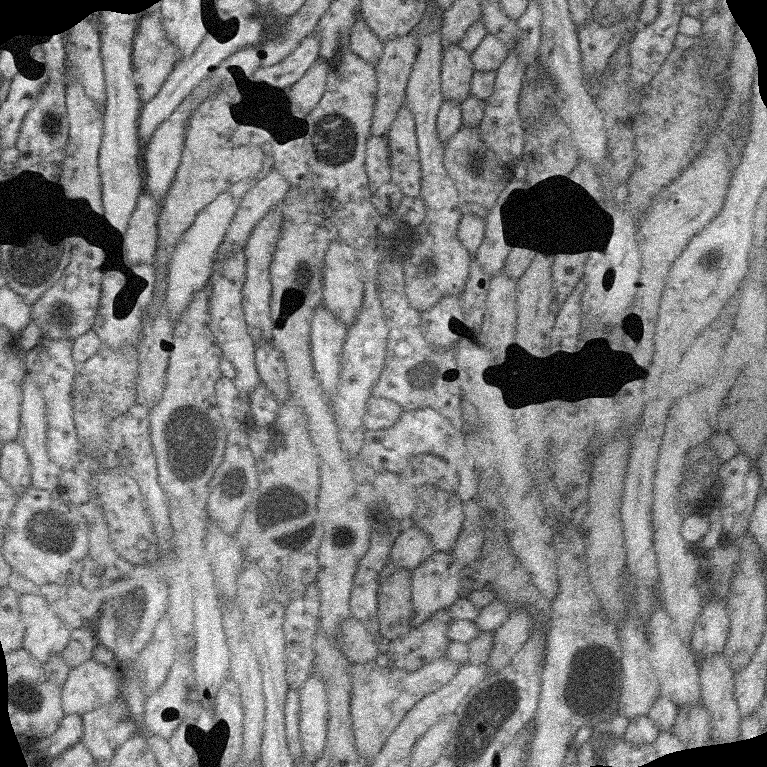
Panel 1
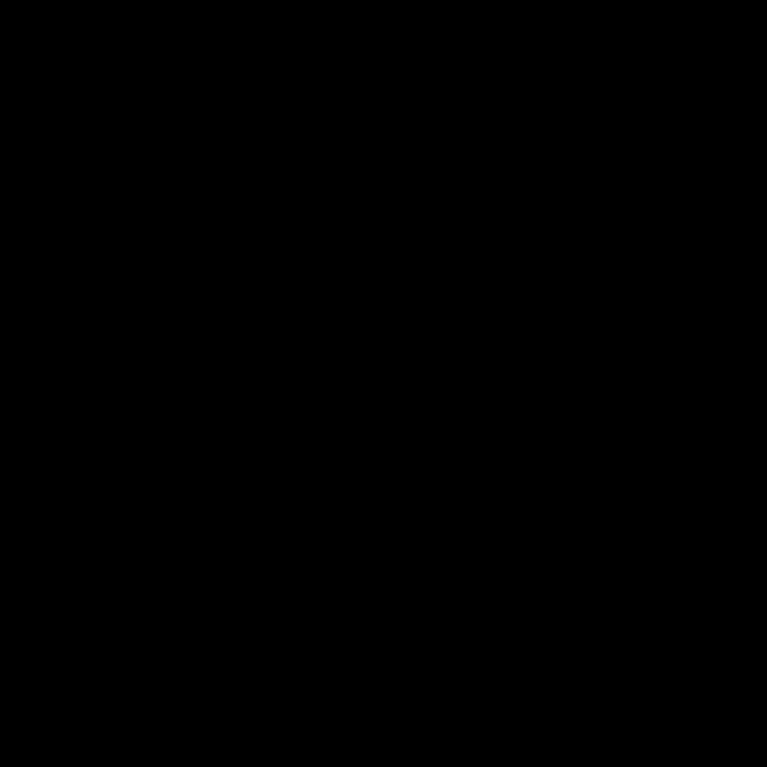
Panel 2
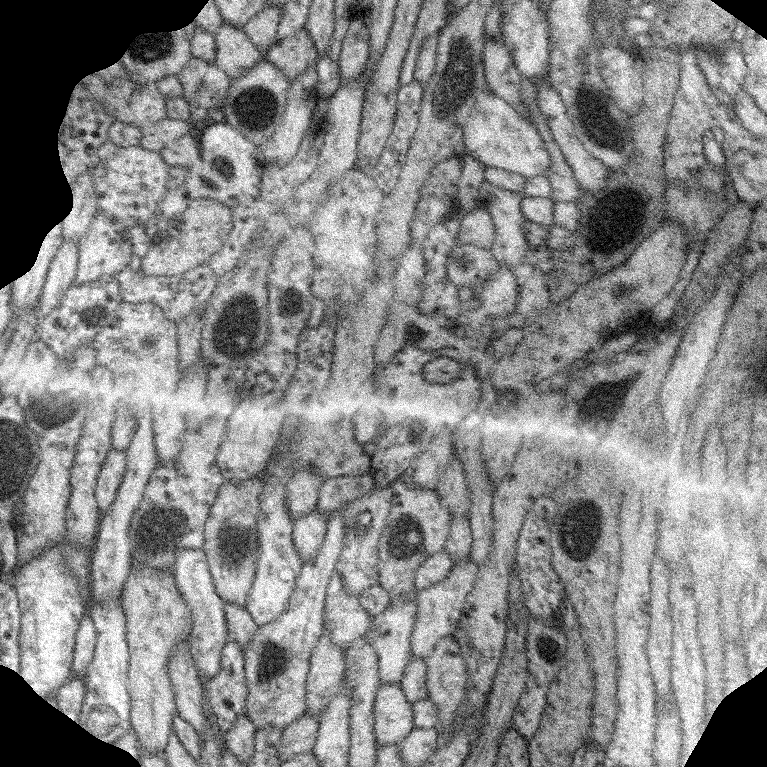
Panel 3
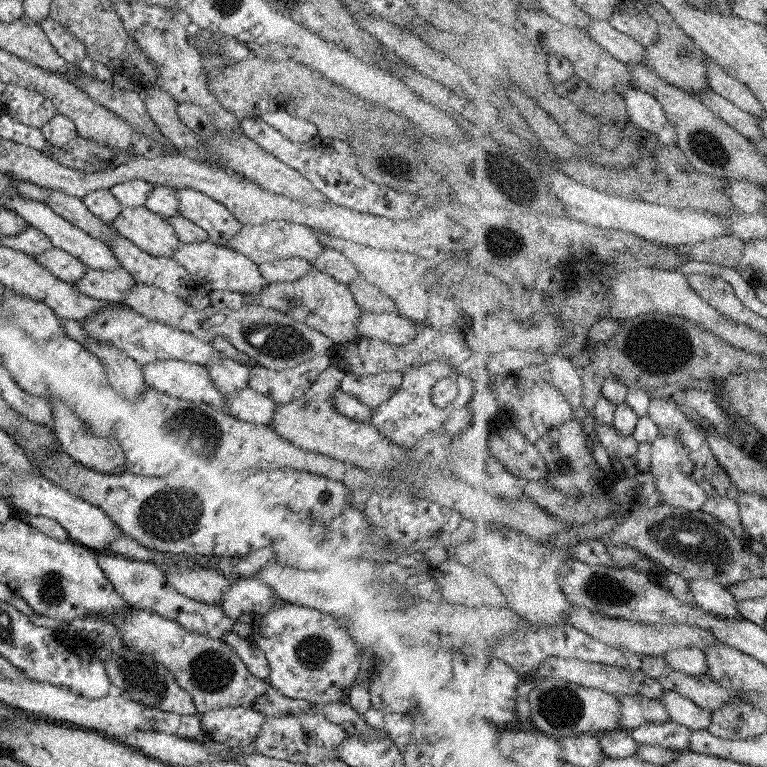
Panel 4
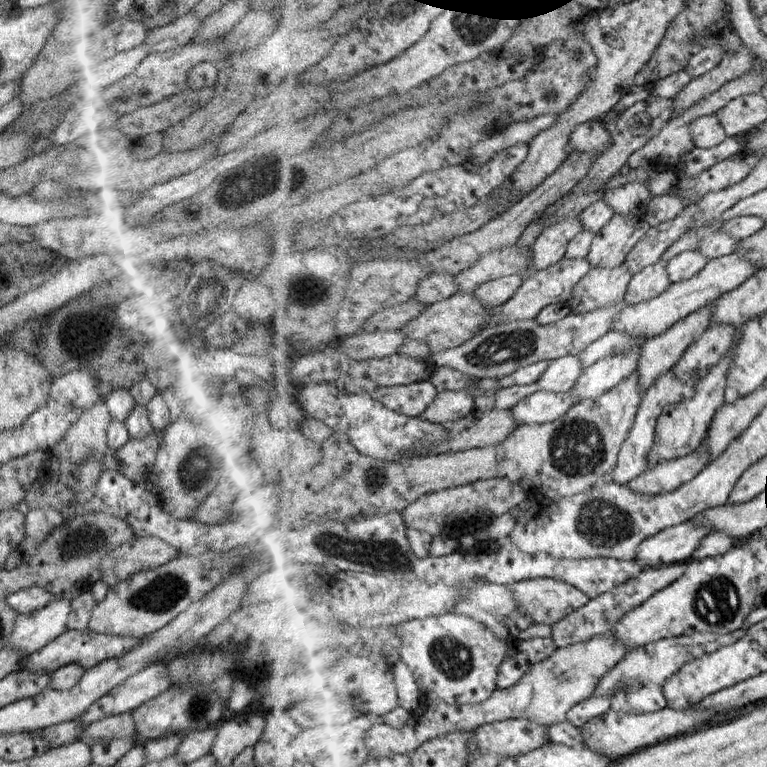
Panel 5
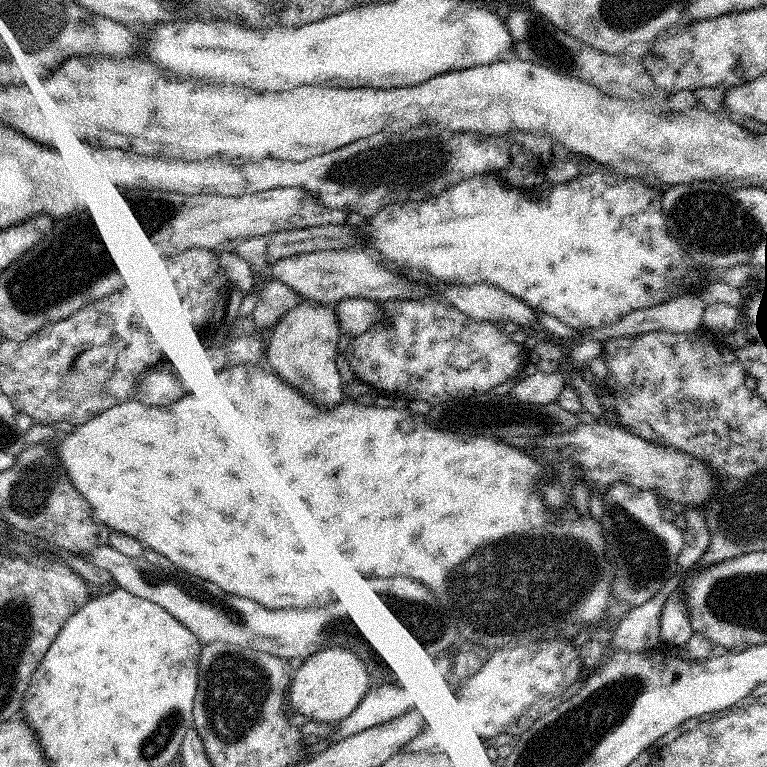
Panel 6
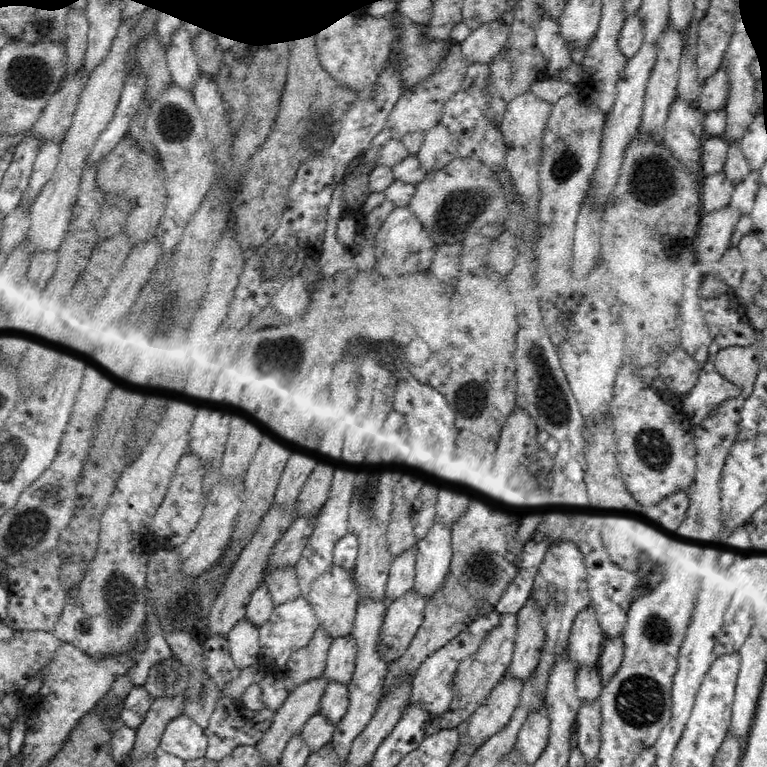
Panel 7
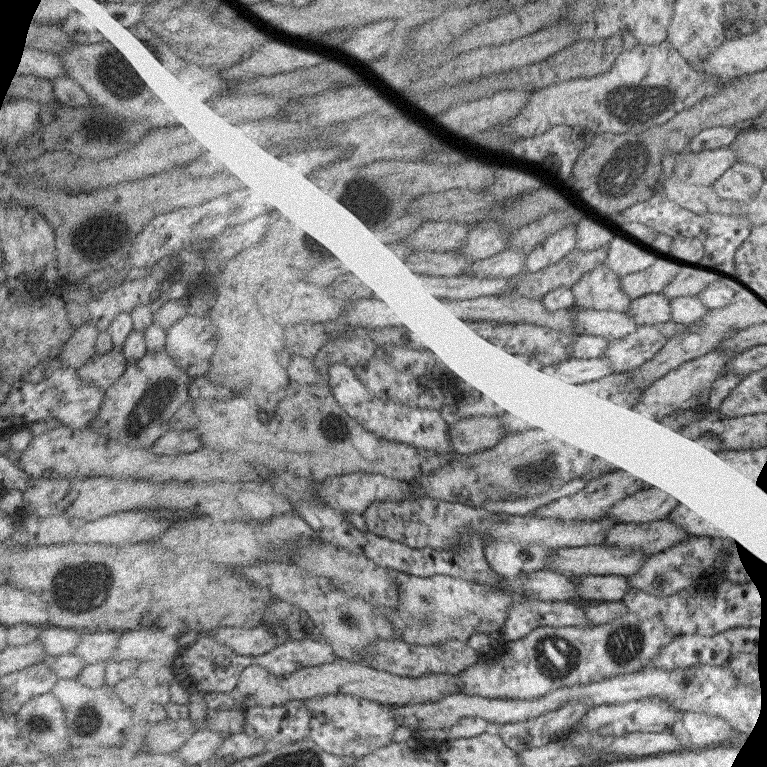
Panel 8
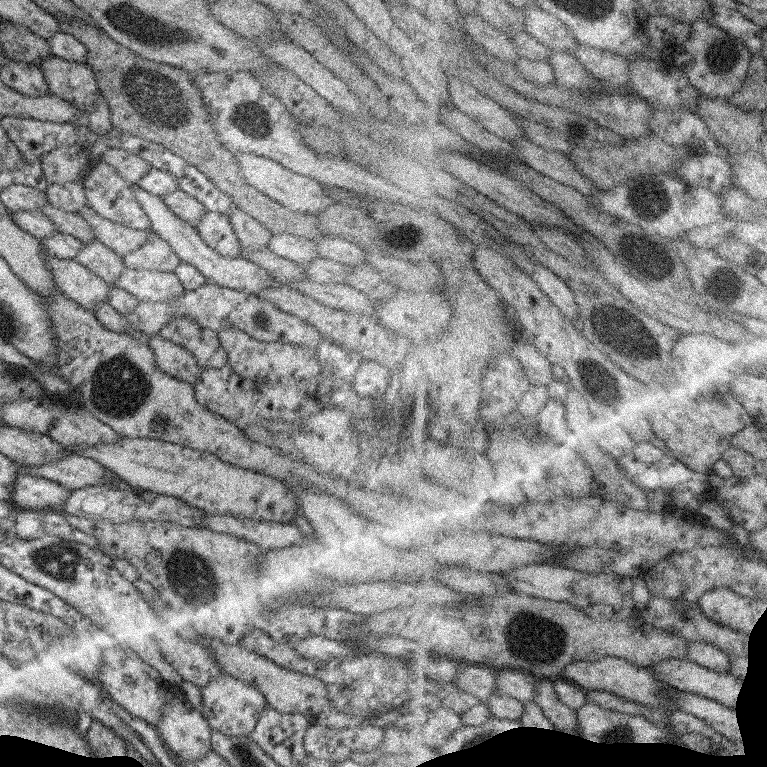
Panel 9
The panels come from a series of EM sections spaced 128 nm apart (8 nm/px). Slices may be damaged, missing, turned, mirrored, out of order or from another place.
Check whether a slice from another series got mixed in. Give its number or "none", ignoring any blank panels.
6

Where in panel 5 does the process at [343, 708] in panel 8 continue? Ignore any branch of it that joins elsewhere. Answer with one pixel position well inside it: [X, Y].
[493, 743]

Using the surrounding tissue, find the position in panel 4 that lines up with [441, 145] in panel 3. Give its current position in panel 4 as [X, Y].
[637, 521]

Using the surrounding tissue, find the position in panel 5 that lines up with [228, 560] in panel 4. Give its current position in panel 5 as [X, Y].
[540, 563]

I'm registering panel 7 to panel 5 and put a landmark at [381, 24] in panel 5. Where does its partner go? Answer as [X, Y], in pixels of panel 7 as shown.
[24, 433]

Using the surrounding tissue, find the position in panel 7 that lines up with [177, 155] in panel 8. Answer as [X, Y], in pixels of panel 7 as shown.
[237, 190]

